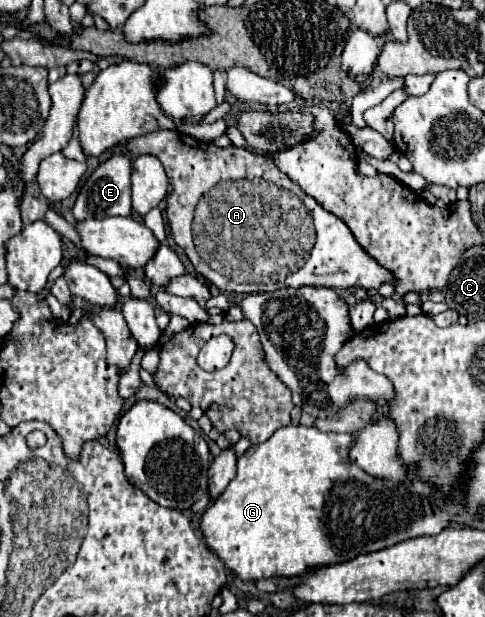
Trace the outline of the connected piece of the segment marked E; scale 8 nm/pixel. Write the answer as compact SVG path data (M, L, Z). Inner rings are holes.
M113 154L109 160L101 162L91 176L83 182L73 216L77 222L89 218L109 218L109 216L131 216L131 160L125 154Z

